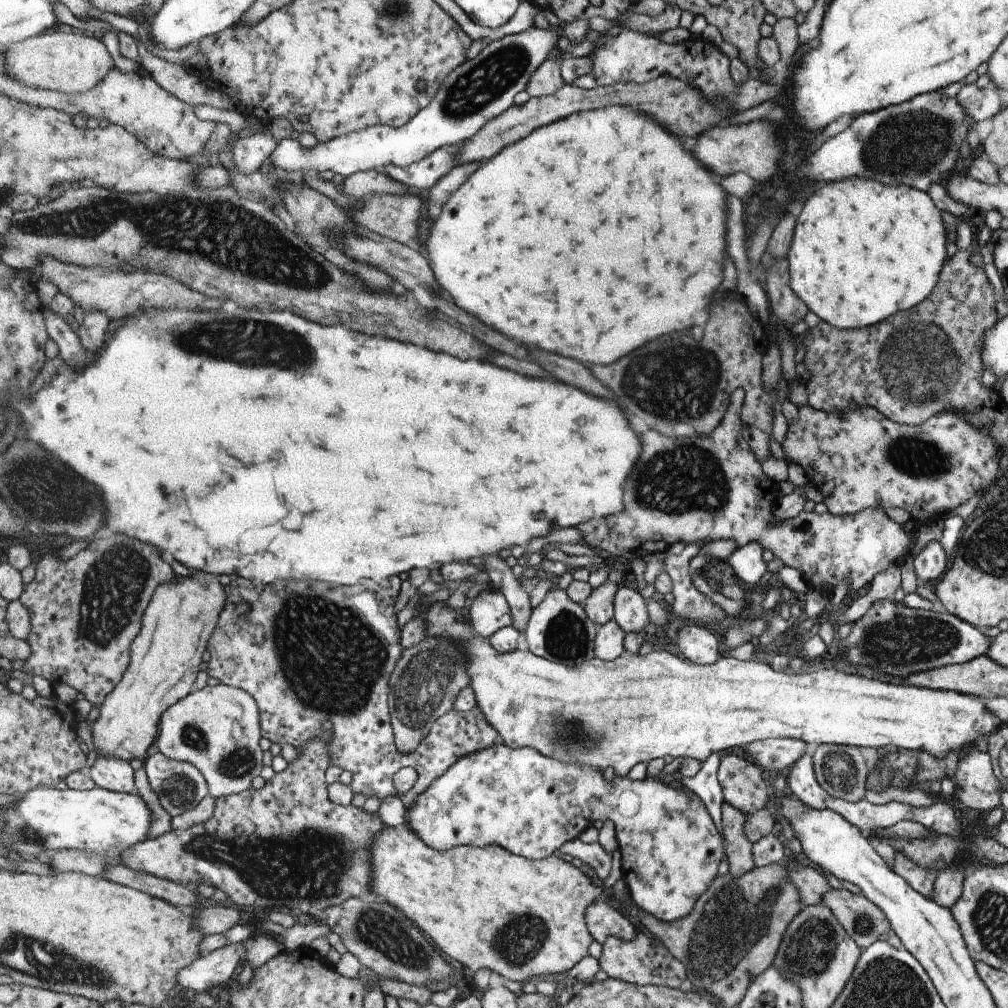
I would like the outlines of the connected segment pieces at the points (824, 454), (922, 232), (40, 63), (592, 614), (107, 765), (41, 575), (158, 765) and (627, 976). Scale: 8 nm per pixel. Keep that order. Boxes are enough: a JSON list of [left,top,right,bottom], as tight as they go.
[[783,406,1001,522],[787,178,947,334],[5,26,115,94],[583,582,637,626],[89,756,137,794],[21,534,177,706],[145,750,211,818],[599,934,687,990]]

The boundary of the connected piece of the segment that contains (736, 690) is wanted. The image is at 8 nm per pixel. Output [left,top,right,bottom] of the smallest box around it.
[419,602,1003,776]

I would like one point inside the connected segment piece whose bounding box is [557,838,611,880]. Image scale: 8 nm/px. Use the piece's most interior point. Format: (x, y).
(592, 854)

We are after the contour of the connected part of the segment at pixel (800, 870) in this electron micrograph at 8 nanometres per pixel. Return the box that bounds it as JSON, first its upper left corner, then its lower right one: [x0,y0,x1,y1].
[789,866,831,908]

